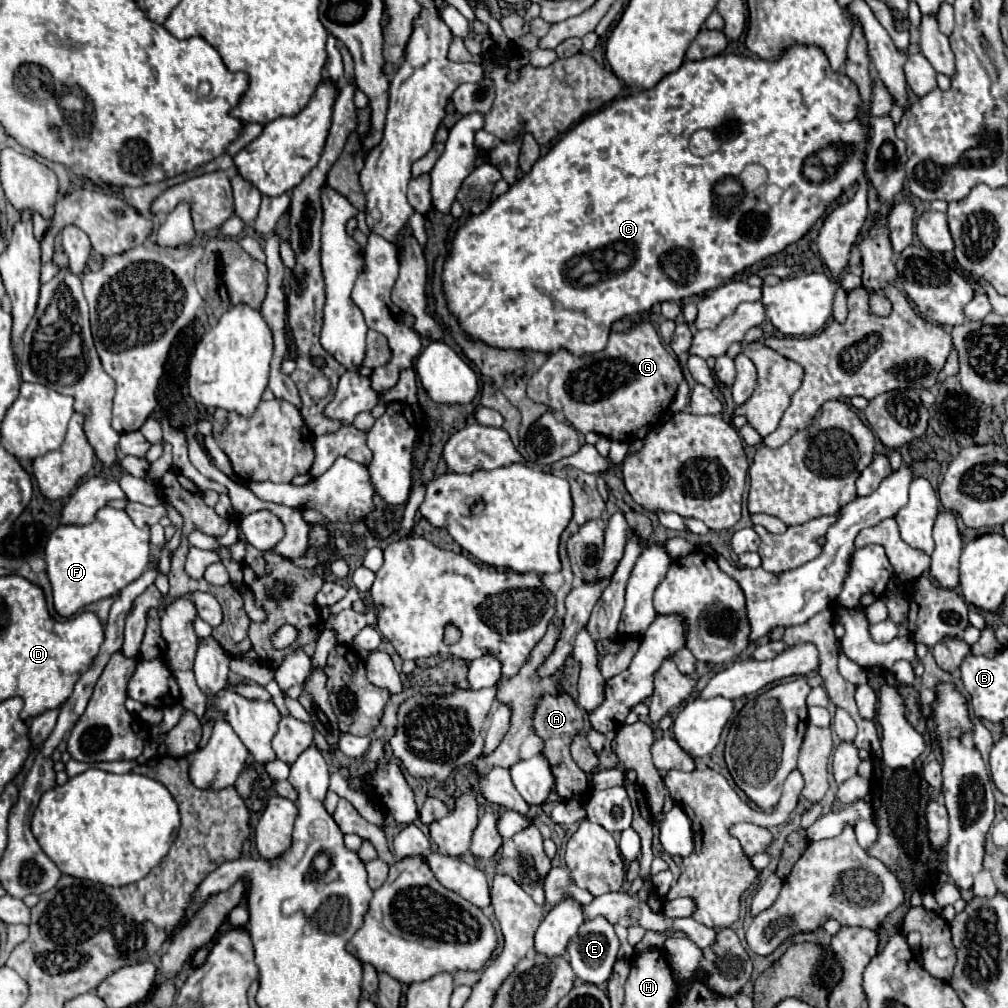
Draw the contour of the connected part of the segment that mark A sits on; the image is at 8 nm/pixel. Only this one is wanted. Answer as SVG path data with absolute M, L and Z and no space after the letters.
M568 694L558 696L544 696L542 704L538 704L534 712L534 728L544 738L544 756L550 760L550 766L554 768L556 778L556 792L566 800L584 800L588 796L588 776L576 766L576 762L570 756L570 744L572 738L582 730L584 726L584 714L578 710L574 700Z

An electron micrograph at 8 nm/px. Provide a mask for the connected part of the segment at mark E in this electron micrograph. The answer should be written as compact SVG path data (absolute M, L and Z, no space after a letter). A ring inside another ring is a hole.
M602 918L586 920L570 942L570 966L582 982L600 986L612 974L618 948L620 942L612 924Z

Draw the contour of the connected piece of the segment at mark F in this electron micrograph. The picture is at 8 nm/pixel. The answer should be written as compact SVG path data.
M104 506L100 510L100 518L90 524L60 524L48 544L46 544L46 564L48 564L48 578L54 590L54 608L60 616L68 618L74 616L84 606L98 602L108 596L120 594L124 586L134 582L150 564L150 528L138 528L126 510L116 510L112 506Z

